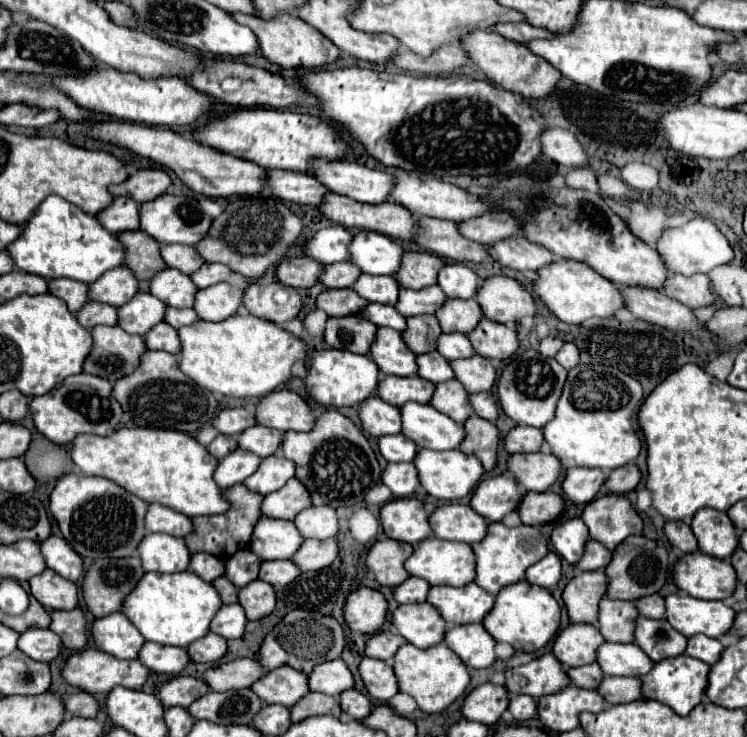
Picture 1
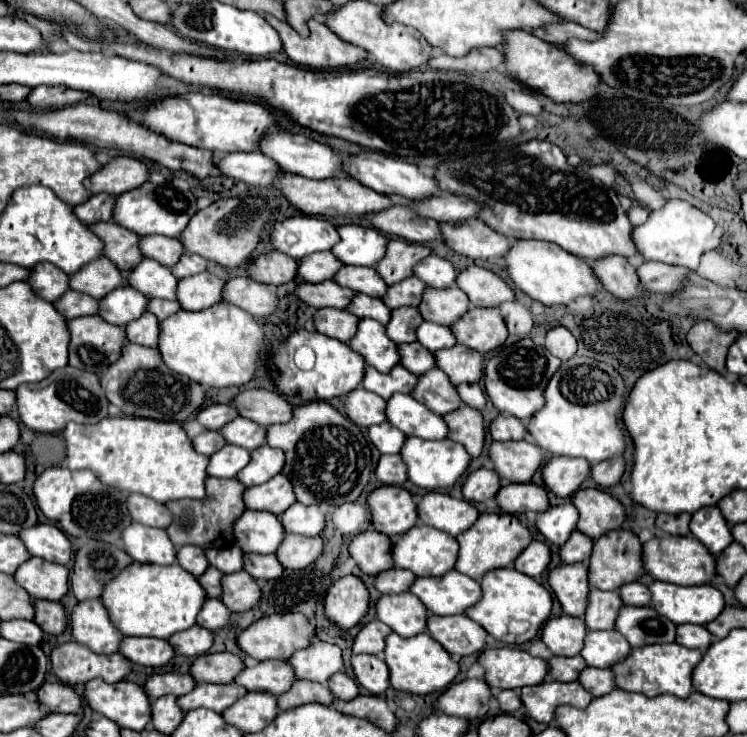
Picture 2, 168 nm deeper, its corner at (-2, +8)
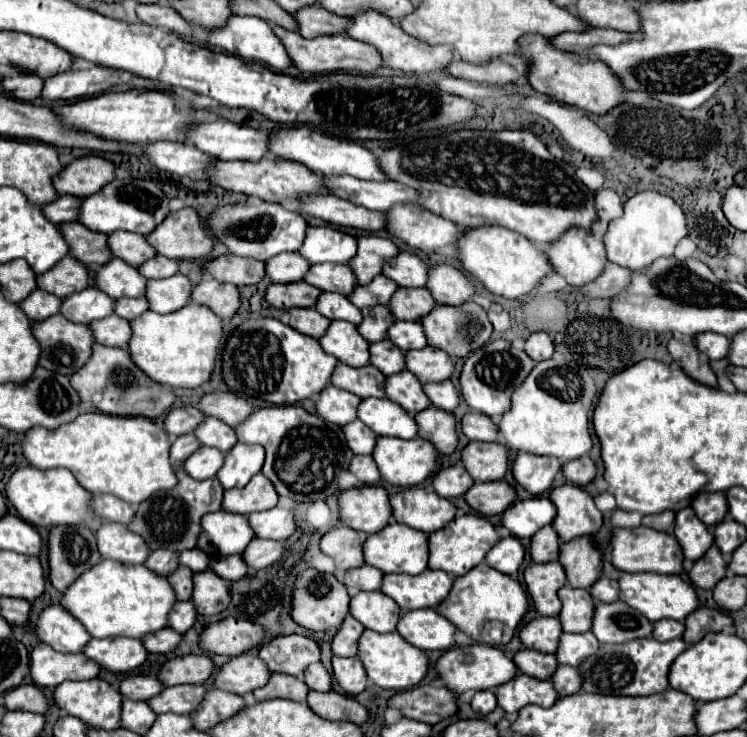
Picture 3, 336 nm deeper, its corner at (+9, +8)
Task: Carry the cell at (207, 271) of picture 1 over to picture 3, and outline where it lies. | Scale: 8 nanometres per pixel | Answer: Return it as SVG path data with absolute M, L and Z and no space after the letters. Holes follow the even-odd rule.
M155 256L151 260L145 260L145 264L137 266L137 272L141 276L145 276L147 280L149 278L169 278L169 276L177 274L177 270L179 270L179 262L169 260L165 256Z

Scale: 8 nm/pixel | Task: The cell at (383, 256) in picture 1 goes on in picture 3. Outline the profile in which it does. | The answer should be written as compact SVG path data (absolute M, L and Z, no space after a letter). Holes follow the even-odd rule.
M331 226L307 228L305 242L299 248L299 254L311 264L317 262L347 264L357 254L357 240Z

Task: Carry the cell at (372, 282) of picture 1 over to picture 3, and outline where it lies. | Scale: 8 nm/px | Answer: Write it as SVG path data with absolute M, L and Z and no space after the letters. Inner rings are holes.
M311 264L303 280L319 290L339 292L339 294L349 294L357 284L347 264Z

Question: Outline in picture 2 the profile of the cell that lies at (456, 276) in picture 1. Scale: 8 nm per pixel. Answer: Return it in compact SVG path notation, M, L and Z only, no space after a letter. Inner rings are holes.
M432 254L432 256L424 258L420 264L416 264L414 276L424 280L432 288L450 288L456 284L458 270L454 268L454 264L450 260Z

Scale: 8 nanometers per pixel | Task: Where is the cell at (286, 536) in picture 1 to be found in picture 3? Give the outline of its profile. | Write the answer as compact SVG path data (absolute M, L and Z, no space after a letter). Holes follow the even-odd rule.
M225 510L205 514L201 518L201 536L197 548L207 554L241 554L245 546L255 538L249 522L241 514L231 514Z

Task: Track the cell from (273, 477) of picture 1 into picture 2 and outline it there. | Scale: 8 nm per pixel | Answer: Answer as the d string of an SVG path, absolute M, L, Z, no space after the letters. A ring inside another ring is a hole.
M264 444L264 446L260 446L260 448L256 448L252 452L252 460L250 460L250 464L246 468L242 468L242 472L238 474L238 480L246 488L256 486L256 484L264 484L266 480L280 474L284 464L286 464L284 452Z

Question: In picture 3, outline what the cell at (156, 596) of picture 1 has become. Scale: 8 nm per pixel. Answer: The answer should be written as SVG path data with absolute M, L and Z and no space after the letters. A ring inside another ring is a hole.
M101 560L65 588L59 604L77 618L93 638L143 638L167 626L169 608L175 604L175 592L167 578L149 572L141 564L133 566L117 560Z

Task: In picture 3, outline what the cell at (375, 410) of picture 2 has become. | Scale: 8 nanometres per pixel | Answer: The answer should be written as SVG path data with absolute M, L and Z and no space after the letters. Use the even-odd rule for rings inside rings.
M325 386L315 400L315 410L319 418L337 426L345 426L357 418L359 402L361 398L353 396L347 390L341 390L337 386Z

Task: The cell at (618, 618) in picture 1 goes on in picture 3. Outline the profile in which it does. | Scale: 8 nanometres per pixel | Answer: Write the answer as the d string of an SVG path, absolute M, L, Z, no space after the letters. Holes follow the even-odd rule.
M563 586L557 594L561 600L559 620L563 632L587 632L595 606L595 600L589 596L589 590L575 590Z

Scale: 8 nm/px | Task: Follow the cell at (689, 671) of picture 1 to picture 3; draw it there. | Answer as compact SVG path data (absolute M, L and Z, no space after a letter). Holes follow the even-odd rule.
M653 638L627 640L623 644L601 644L599 650L579 664L581 692L613 694L613 696L649 696L667 690L669 666L685 650L681 638L657 642Z

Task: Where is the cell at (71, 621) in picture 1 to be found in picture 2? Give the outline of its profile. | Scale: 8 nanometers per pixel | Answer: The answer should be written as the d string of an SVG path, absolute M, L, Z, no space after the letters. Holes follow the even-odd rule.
M34 600L34 608L36 608L36 616L34 622L42 626L44 632L48 634L62 634L68 626L68 614L64 610L64 606L60 602L52 602L52 600Z

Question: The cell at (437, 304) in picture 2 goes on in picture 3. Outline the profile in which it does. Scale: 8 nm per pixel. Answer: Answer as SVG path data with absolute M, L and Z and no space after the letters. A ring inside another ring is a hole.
M397 288L389 300L389 310L397 320L421 320L433 308L427 288Z

